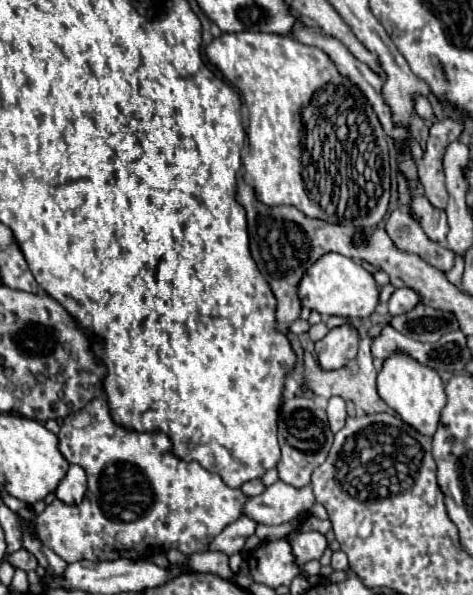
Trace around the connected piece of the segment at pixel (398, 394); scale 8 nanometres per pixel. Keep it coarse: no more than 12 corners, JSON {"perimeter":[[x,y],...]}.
{"perimeter":[[392,355],[378,393],[432,437],[446,393],[434,369]]}

